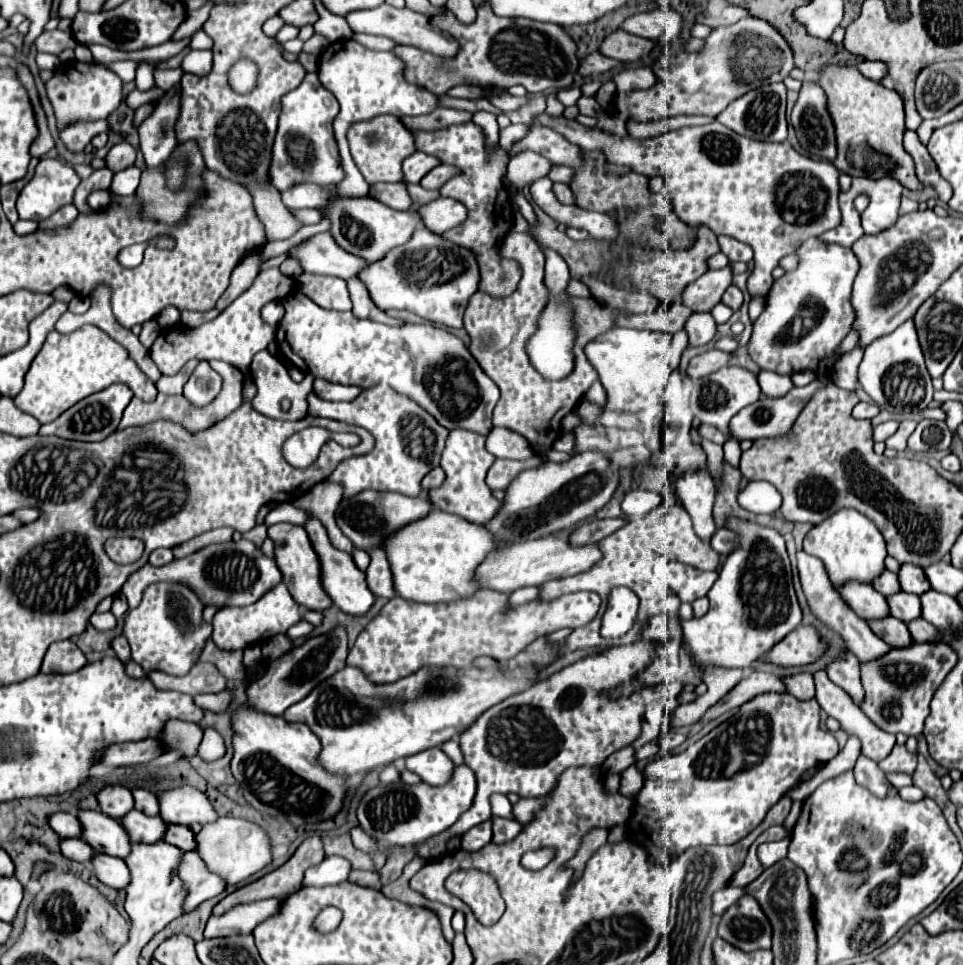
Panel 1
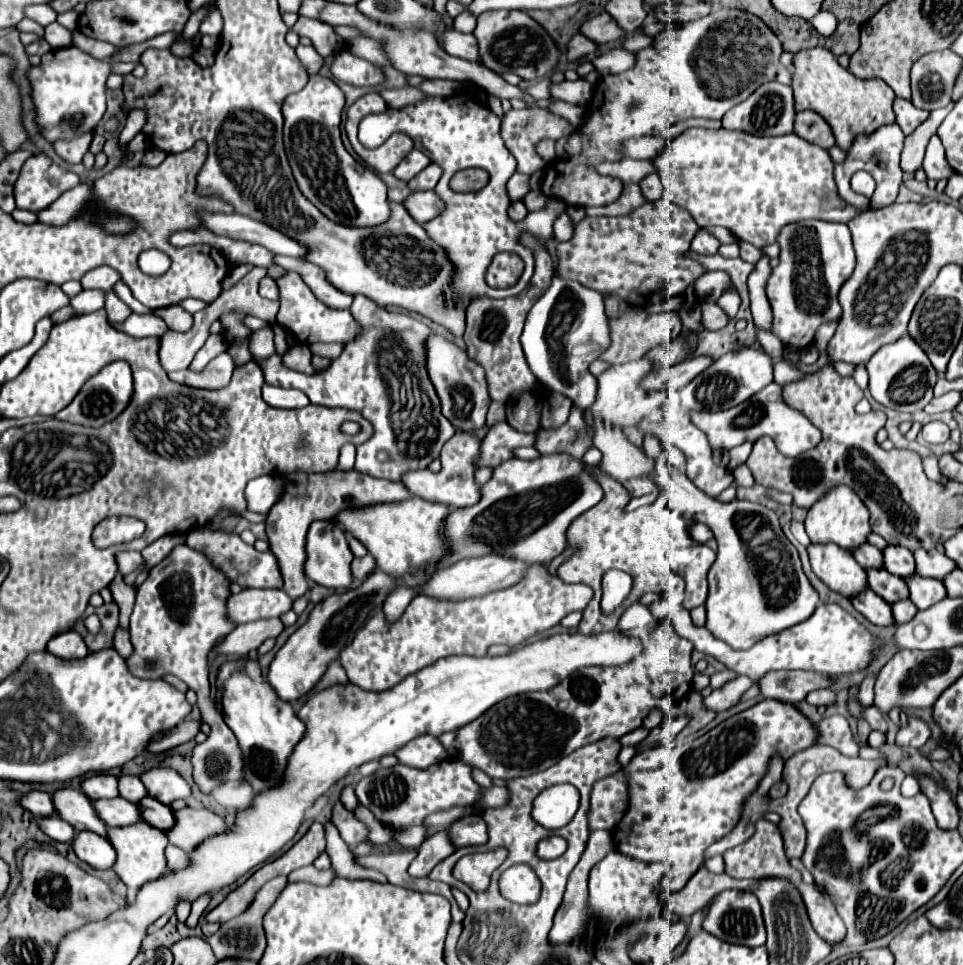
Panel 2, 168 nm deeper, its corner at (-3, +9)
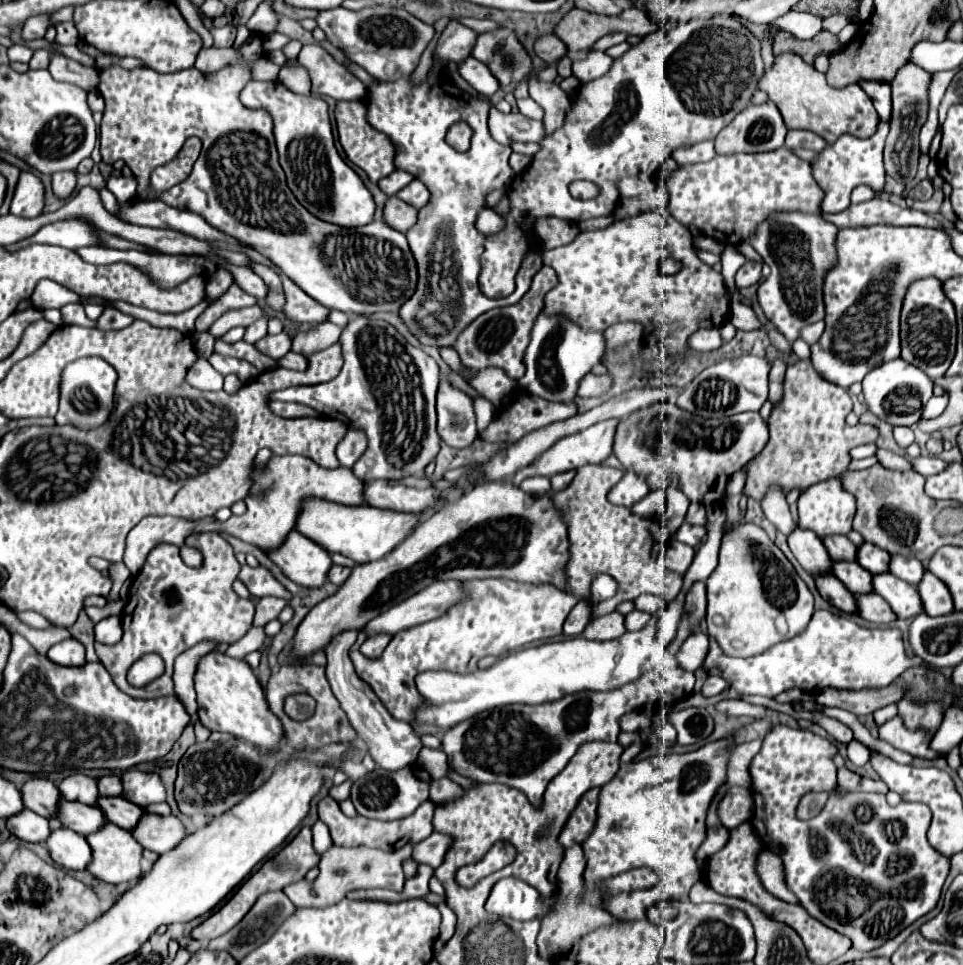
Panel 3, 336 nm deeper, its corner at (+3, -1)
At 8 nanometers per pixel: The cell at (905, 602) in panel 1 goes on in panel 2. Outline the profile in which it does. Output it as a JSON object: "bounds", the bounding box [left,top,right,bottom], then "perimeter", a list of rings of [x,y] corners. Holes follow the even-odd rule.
{"bounds":[867,569,907,603],"perimeter":[[[869,569],[867,579],[869,579],[869,589],[873,589],[887,603],[907,599],[907,583],[901,577],[895,577],[885,569],[879,569],[879,571]]]}

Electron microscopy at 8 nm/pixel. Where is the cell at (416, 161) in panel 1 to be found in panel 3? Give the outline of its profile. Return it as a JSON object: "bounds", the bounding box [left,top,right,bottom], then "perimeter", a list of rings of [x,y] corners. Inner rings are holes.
{"bounds":[377,171,413,195],"perimeter":[[[393,171],[391,175],[387,175],[387,177],[383,177],[377,185],[379,185],[379,189],[385,193],[385,195],[395,195],[399,189],[403,189],[409,181],[413,181],[413,175],[409,175],[409,173],[405,173],[405,171]]]}

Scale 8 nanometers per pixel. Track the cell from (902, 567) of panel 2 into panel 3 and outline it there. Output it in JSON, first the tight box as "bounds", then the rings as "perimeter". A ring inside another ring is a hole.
{"bounds":[857,543,889,573],"perimeter":[[[863,543],[857,547],[857,563],[869,573],[885,573],[889,567],[889,553],[873,543]]]}

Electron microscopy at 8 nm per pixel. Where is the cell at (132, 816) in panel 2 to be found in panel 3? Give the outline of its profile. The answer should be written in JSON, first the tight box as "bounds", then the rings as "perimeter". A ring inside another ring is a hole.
{"bounds":[61,799,105,837],"perimeter":[[[61,799],[61,825],[87,837],[105,825],[105,817],[97,807],[85,807],[83,803]]]}

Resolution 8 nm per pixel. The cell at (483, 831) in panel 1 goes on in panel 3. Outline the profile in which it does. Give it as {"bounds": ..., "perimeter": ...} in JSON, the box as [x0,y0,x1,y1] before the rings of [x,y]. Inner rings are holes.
{"bounds":[411,833,451,869],"perimeter":[[[431,833],[427,839],[423,839],[421,843],[413,845],[413,855],[411,859],[417,861],[417,863],[423,863],[423,865],[429,865],[433,869],[437,869],[449,849],[449,843],[451,839],[447,835],[441,835],[441,833]]]}

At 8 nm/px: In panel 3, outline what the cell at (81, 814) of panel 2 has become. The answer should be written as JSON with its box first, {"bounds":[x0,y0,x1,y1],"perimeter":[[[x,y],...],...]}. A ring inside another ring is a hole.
{"bounds":[21,777,61,821],"perimeter":[[[45,777],[27,779],[21,785],[21,799],[25,799],[25,807],[55,821],[55,809],[61,793],[59,789]]]}

